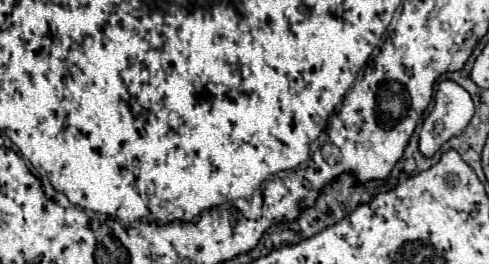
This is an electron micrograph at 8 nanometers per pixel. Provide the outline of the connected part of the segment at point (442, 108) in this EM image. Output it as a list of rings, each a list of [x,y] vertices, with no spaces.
[[[453,81],[439,83],[433,111],[425,119],[419,135],[419,151],[425,157],[431,157],[445,141],[459,135],[467,127],[473,113],[473,101],[463,87]]]

